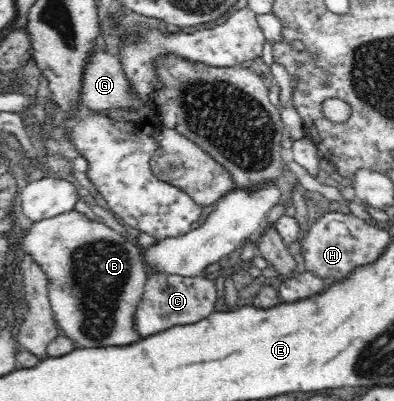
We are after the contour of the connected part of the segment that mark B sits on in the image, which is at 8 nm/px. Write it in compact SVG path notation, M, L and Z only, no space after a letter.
M72 211L33 222L20 248L46 274L57 326L77 347L124 346L141 338L132 327L147 281L138 244L131 244L104 223Z

